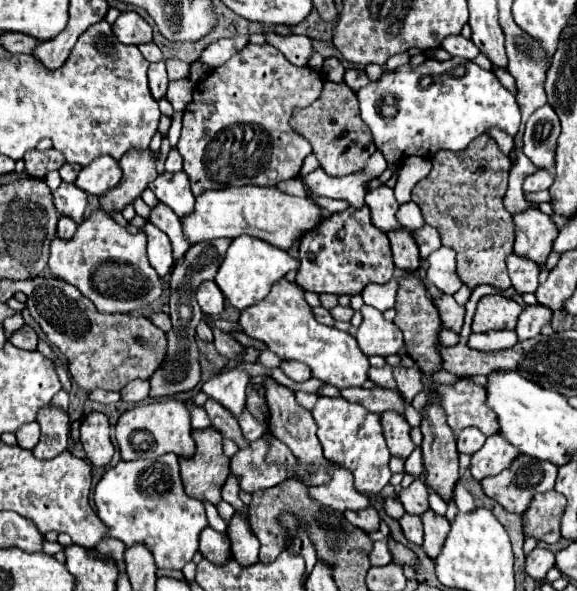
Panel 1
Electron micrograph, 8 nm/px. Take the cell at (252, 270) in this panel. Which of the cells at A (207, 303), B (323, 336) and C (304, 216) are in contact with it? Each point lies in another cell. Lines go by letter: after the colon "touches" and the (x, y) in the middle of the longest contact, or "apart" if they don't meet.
A: touches (220, 289)
B: touches (264, 296)
C: touches (261, 239)

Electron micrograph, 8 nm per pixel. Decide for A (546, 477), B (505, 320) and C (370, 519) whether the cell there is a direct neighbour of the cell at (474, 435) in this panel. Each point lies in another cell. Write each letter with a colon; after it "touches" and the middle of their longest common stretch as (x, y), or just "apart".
A: apart
B: apart
C: apart

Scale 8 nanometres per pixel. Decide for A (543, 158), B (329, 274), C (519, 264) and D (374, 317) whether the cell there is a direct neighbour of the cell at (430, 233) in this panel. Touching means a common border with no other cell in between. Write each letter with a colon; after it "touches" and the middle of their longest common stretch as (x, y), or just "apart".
A: apart
B: apart
C: apart
D: apart

